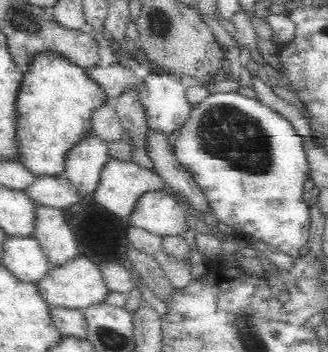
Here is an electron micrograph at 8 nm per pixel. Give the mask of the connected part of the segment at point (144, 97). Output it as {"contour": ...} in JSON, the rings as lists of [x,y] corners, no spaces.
{"contour":[[[152,72],[143,83],[137,96],[146,115],[148,130],[167,140],[184,128],[193,106],[187,100],[184,86],[168,74]]]}

